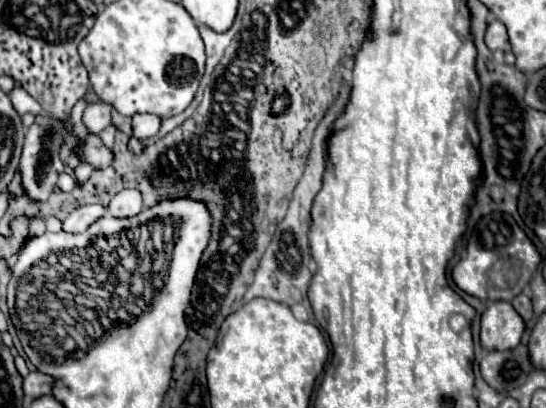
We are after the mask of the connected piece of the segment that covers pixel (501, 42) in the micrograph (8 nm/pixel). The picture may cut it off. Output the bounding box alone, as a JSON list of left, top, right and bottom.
[485,21,509,51]

